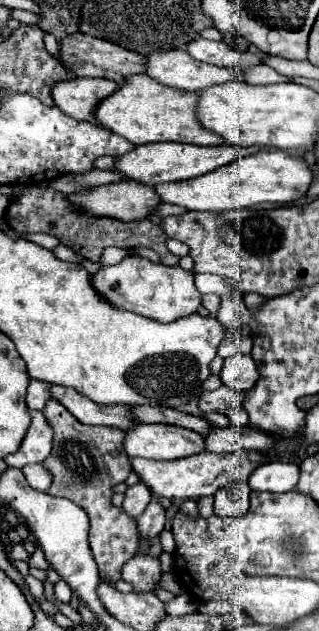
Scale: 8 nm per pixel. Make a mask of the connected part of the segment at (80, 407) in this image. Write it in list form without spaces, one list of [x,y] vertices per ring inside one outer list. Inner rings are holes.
[[[53,385],[49,389],[49,393],[51,393],[51,399],[59,401],[81,423],[111,425],[111,427],[119,427],[123,431],[127,431],[135,425],[131,419],[129,407],[125,407],[125,405],[99,405],[99,403],[83,397],[81,393],[75,393],[75,389],[67,389],[61,385]]]

